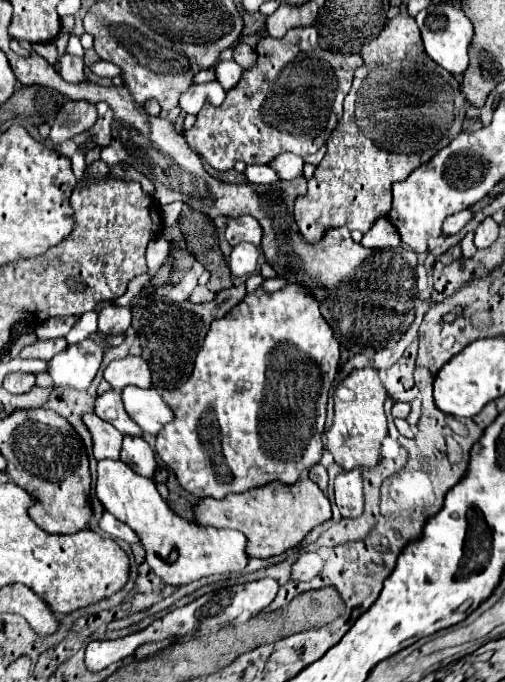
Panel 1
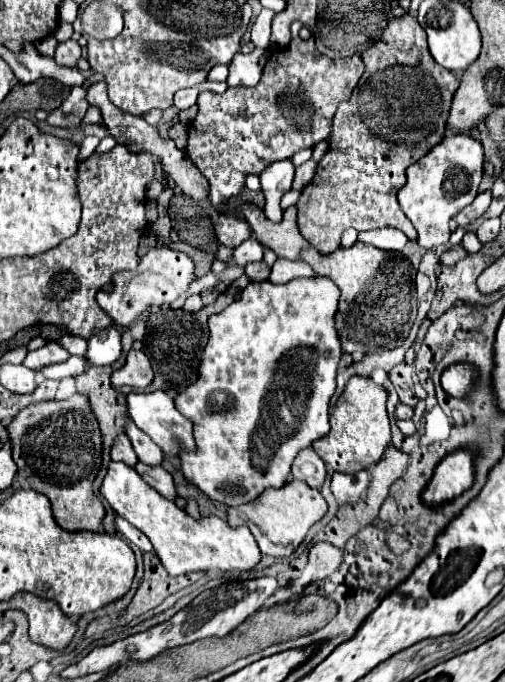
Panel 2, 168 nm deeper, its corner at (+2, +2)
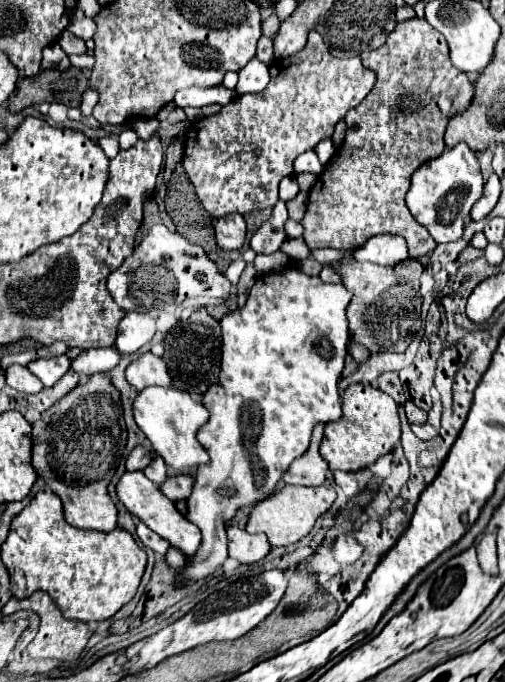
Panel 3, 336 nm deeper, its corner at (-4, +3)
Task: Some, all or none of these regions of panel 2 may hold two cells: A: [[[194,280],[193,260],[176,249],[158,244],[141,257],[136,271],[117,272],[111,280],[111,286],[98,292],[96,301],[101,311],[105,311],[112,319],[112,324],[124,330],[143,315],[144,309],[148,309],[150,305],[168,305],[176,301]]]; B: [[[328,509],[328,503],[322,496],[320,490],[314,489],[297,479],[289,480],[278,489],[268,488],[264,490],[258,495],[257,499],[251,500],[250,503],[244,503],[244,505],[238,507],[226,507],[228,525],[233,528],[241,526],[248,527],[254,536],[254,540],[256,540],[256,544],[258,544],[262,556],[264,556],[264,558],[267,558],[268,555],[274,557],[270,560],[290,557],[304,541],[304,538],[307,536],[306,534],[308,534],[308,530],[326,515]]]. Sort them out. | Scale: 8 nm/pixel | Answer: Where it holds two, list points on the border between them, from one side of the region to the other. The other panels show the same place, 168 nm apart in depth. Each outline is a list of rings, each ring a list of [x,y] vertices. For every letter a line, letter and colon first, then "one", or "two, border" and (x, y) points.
A: one
B: one

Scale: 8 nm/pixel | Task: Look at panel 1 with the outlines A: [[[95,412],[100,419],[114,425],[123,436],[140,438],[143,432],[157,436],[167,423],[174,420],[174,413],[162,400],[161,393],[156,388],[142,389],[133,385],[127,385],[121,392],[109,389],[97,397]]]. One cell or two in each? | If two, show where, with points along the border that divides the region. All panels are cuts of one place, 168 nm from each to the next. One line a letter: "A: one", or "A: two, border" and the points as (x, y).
A: two, border (121, 392), (120, 396), (125, 412), (139, 426), (142, 432)

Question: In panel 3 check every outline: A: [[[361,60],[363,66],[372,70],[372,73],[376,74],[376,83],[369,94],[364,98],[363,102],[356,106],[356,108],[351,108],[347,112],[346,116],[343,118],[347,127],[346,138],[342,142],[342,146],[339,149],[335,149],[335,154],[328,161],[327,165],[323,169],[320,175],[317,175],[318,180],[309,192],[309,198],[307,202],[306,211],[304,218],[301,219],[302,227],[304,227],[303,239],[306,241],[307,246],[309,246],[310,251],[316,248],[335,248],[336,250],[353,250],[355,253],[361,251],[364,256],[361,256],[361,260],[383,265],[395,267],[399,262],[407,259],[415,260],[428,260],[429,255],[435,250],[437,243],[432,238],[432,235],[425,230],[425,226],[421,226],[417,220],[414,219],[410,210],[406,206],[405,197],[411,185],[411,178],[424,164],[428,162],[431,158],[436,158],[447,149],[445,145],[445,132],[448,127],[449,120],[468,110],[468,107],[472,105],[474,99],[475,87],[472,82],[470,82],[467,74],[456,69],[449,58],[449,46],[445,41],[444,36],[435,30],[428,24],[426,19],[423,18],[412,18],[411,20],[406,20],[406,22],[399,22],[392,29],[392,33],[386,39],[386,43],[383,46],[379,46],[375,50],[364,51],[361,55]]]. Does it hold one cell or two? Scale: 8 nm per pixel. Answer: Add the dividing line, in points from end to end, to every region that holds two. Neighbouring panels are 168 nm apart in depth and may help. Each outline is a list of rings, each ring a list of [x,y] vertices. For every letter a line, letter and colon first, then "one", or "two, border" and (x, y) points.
A: two, border (361, 250), (372, 235), (389, 233), (399, 235), (405, 240), (408, 258)

